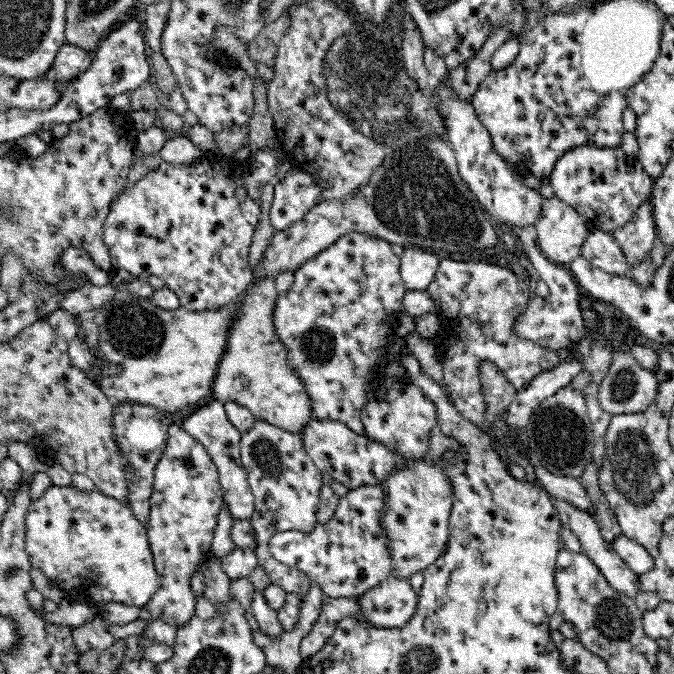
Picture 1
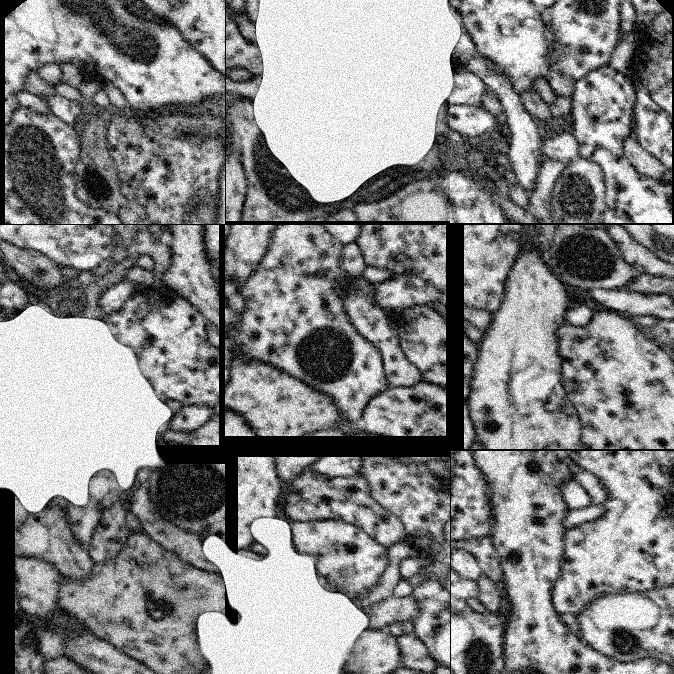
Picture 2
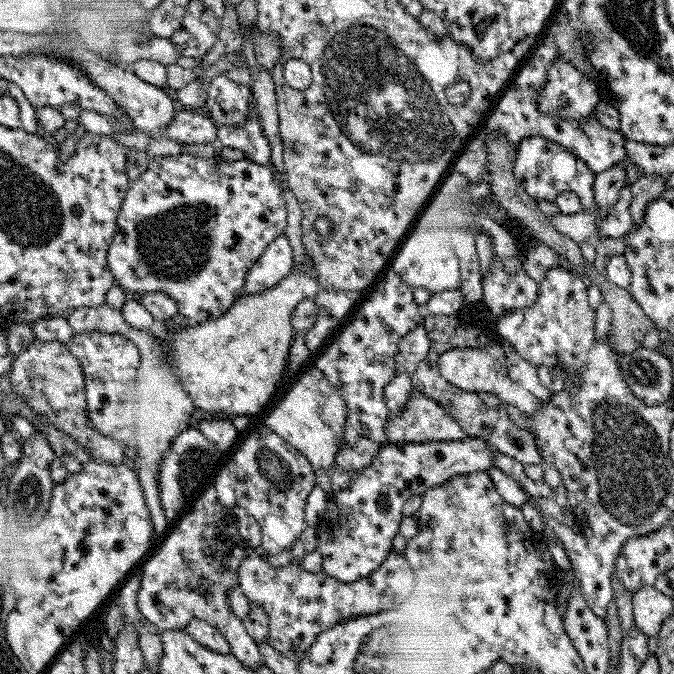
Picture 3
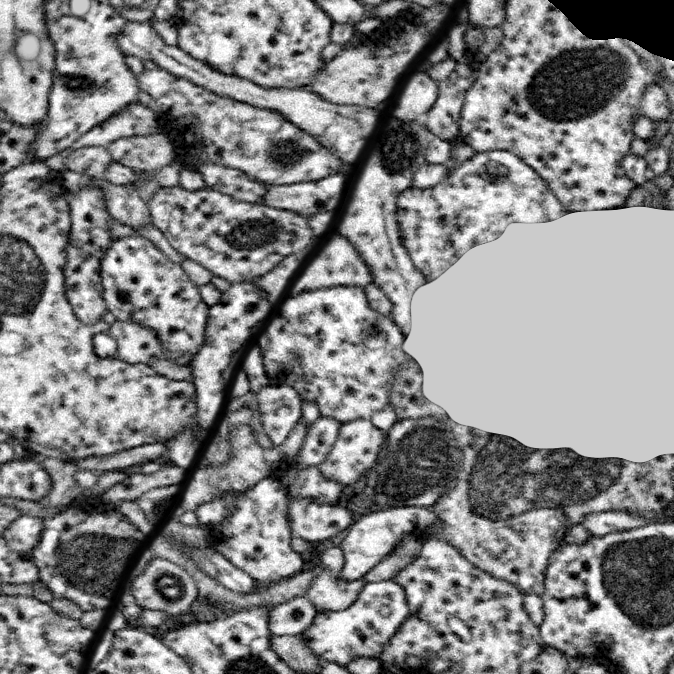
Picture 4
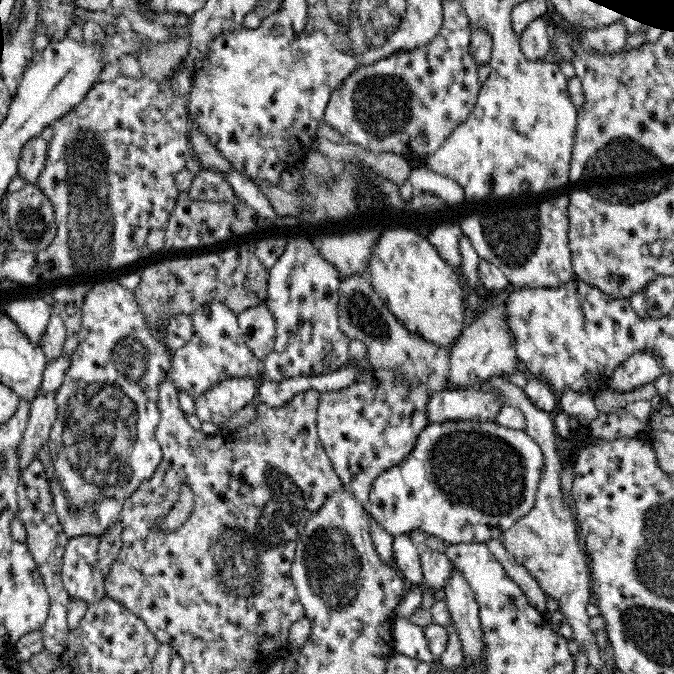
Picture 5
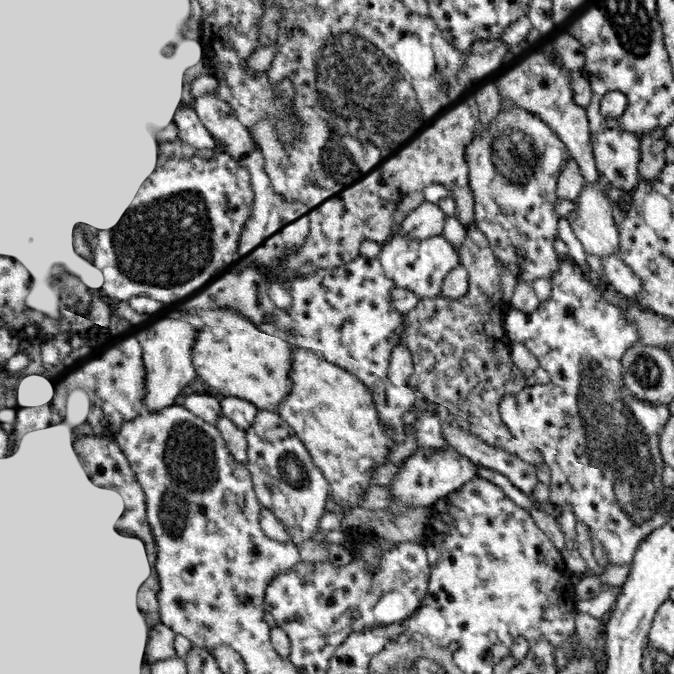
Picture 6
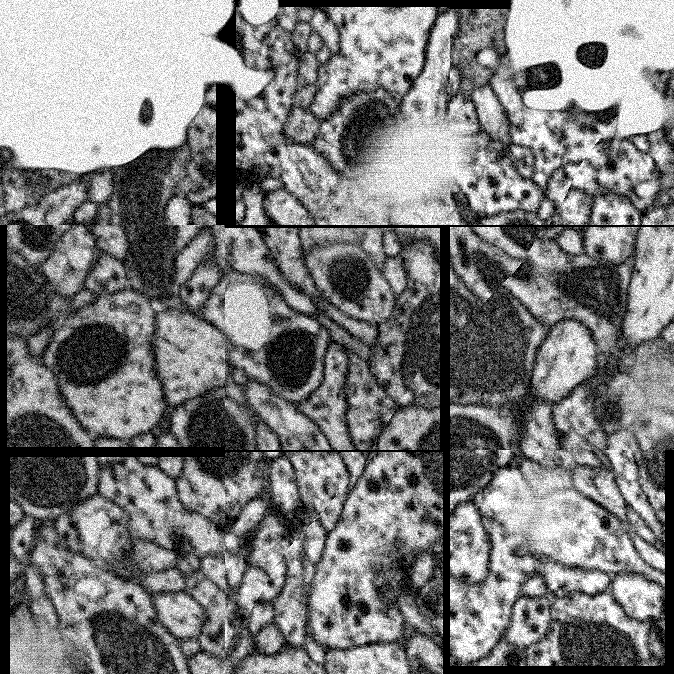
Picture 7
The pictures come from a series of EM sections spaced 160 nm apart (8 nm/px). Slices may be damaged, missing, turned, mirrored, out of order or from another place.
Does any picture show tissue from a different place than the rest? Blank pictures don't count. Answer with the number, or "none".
none

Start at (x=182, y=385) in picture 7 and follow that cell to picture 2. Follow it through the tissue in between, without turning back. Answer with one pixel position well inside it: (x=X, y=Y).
(x=281, y=408)

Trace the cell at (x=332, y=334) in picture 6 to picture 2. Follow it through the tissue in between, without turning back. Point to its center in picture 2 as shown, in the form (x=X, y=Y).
(x=295, y=319)

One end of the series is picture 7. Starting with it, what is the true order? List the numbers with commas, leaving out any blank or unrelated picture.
7, 2, 1, 4, 3, 6, 5

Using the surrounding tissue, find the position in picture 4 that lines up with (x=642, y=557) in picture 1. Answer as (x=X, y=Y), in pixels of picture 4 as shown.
(x=27, y=537)

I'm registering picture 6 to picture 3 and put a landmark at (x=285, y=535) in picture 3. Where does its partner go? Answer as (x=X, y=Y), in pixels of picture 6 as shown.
(x=303, y=540)

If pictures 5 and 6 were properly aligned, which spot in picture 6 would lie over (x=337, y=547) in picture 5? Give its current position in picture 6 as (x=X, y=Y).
(x=274, y=128)

